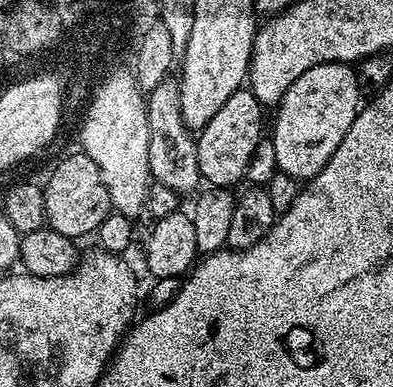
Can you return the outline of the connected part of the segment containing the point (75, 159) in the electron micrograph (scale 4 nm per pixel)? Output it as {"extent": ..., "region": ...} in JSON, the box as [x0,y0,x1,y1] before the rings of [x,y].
{"extent":[43,153,110,241],"region":[[[83,153],[68,155],[48,175],[48,183],[43,184],[46,197],[46,223],[62,233],[67,239],[80,241],[83,235],[91,236],[110,214],[108,189],[103,183],[98,167]]]}

